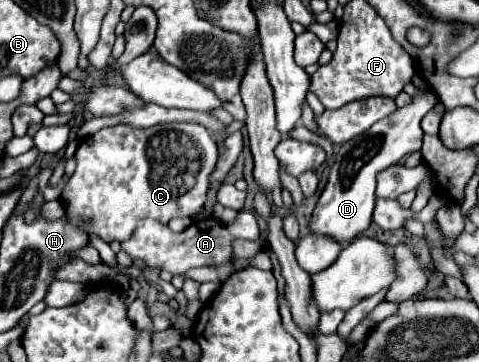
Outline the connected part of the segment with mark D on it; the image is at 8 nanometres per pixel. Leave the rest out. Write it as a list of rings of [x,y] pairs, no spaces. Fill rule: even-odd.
[[[426,90],[416,94],[410,104],[396,108],[390,116],[376,122],[368,132],[348,140],[340,146],[334,156],[334,164],[330,168],[330,176],[326,188],[322,190],[308,228],[312,234],[328,236],[340,244],[352,242],[358,234],[362,234],[372,222],[372,210],[376,200],[376,174],[392,164],[398,164],[404,156],[422,148],[422,116],[432,110],[438,102],[434,90]]]

